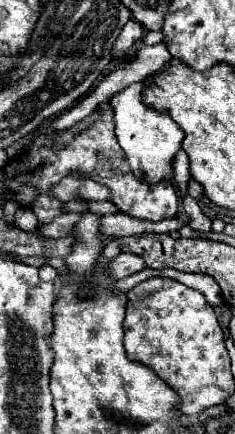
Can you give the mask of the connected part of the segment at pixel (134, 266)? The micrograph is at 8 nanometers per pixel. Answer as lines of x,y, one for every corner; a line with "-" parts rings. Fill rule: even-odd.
130,252
118,254
110,264
110,272
114,278
126,278
126,276
132,276
132,274
144,270
144,268
146,268
144,258
138,254
130,254

